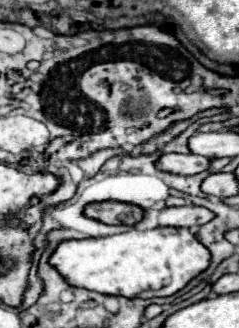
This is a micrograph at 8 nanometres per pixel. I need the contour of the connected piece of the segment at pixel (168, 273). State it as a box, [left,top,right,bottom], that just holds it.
[50,228,210,298]

